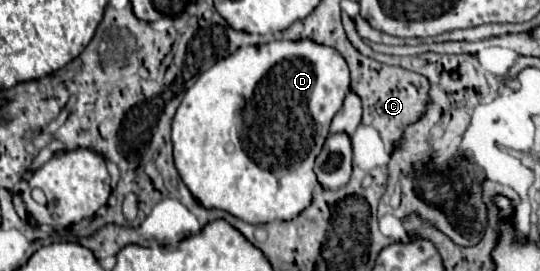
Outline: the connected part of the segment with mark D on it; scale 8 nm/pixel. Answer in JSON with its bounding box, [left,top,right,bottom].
[171,40,349,224]

